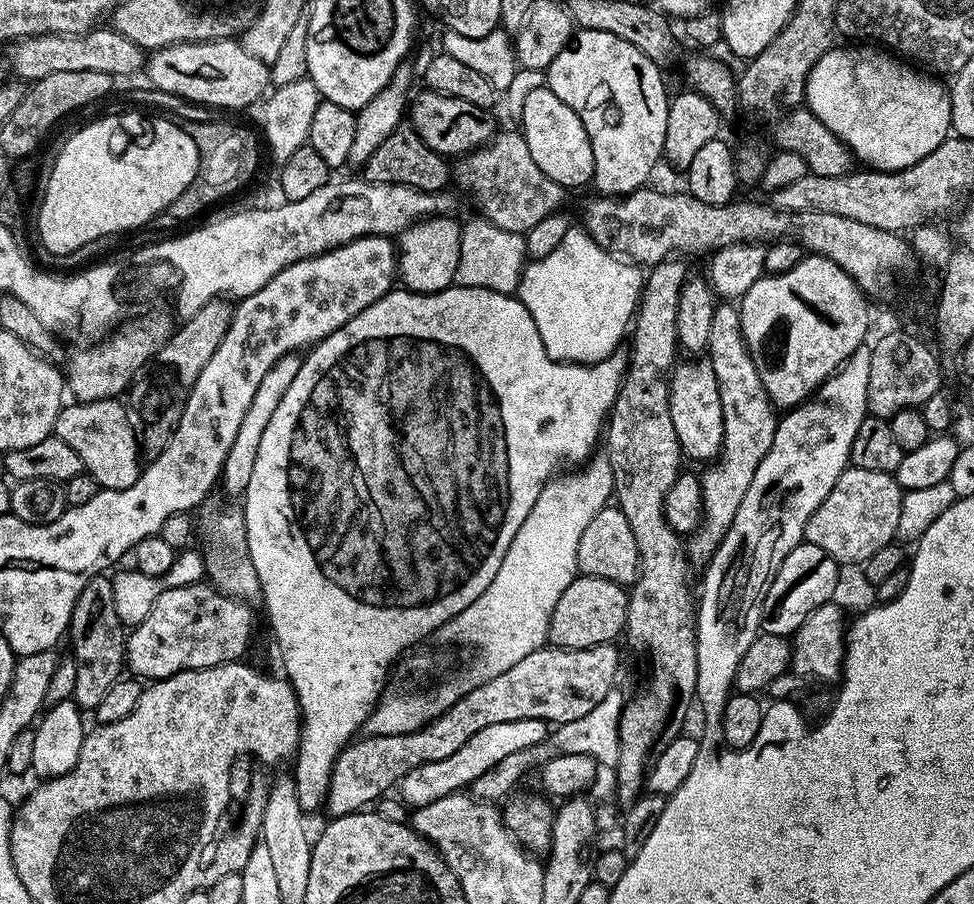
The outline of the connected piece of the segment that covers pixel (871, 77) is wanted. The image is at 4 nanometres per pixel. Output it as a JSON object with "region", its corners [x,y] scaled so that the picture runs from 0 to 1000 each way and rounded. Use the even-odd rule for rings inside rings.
{"region":[[[899,51],[871,52],[875,53],[851,53],[832,77],[825,101],[828,118],[874,166],[882,180],[887,180],[884,183],[901,190],[921,190],[938,184],[975,149],[974,98],[961,88],[952,88],[948,79],[915,56]]]}

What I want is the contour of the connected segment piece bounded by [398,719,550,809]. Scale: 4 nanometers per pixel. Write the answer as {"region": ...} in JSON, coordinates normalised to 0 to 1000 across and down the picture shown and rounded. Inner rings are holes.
{"region":[[[533,795],[530,799],[511,799],[510,802],[499,803],[498,806],[491,808],[473,829],[460,838],[433,844],[421,852],[420,856],[411,863],[409,877],[411,876],[412,883],[421,894],[429,895],[441,890],[443,887],[461,881],[462,877],[484,871],[487,864],[506,851],[511,843],[515,843],[521,835],[551,824],[552,821],[561,819],[564,812],[563,799],[554,795]]]}

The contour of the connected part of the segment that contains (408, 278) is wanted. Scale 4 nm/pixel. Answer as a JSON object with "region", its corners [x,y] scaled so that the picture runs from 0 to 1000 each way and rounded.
{"region":[[[449,237],[422,248],[409,261],[409,305],[414,317],[425,323],[452,323],[465,317],[474,277],[473,244],[460,237]]]}

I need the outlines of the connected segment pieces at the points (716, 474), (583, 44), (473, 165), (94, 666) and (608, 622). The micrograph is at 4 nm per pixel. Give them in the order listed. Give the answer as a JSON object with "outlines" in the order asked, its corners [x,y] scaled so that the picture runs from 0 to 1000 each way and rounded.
{"outlines":[[[[736,335],[733,356],[729,361],[725,397],[731,403],[733,418],[737,418],[744,482],[741,485],[739,503],[723,518],[725,520],[719,527],[723,572],[704,597],[704,610],[711,625],[729,621],[749,586],[758,560],[795,488],[799,466],[793,441],[786,436],[786,427],[782,427],[782,418],[778,416],[778,405],[774,405],[774,396],[770,396],[770,387],[762,369],[760,343],[755,335]]],[[[594,32],[587,44],[565,69],[561,76],[562,94],[593,131],[598,131],[598,139],[602,139],[602,148],[606,153],[606,166],[610,166],[610,192],[608,204],[611,211],[618,217],[644,217],[646,212],[662,207],[682,170],[684,153],[684,126],[688,102],[682,98],[682,84],[678,81],[679,72],[669,66],[655,51],[647,51],[639,42],[630,38],[622,38],[618,33]]],[[[510,145],[509,149],[490,164],[469,176],[466,181],[466,204],[485,216],[489,230],[496,242],[502,243],[515,254],[540,259],[556,241],[567,238],[576,229],[581,210],[561,197],[556,188],[544,175],[544,165],[540,163],[538,147]]],[[[110,636],[98,637],[80,657],[80,666],[74,676],[72,726],[78,730],[79,746],[73,773],[83,785],[98,785],[101,777],[109,769],[109,763],[124,751],[129,739],[131,710],[127,689],[121,684],[121,674],[117,671],[117,648]]],[[[595,635],[585,648],[581,648],[581,653],[577,653],[577,662],[573,662],[573,670],[569,670],[563,712],[569,717],[609,717],[615,712],[627,712],[636,699],[642,698],[644,688],[645,655],[642,647]]]]}

